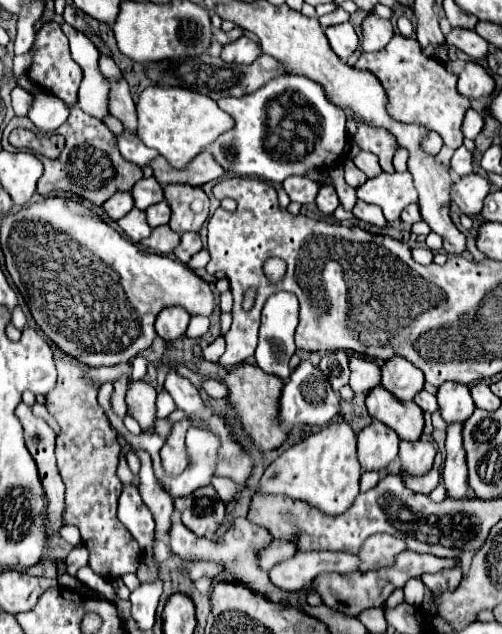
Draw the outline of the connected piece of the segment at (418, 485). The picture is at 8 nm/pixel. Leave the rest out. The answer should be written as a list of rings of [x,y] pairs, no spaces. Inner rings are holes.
[[[431,470],[429,474],[425,474],[425,476],[421,476],[421,478],[415,478],[415,476],[407,476],[405,472],[401,472],[403,474],[403,480],[405,480],[405,484],[407,484],[407,488],[411,488],[413,492],[423,492],[423,494],[429,494],[439,482],[441,482],[441,474],[439,474],[439,470]]]

